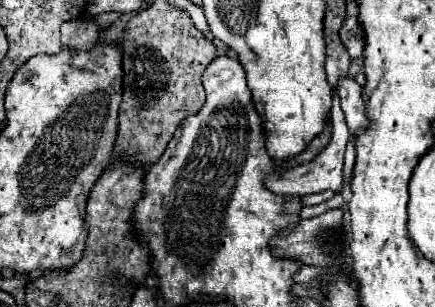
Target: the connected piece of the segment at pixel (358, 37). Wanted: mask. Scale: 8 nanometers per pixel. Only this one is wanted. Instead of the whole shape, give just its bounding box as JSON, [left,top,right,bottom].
[340,18,364,60]

